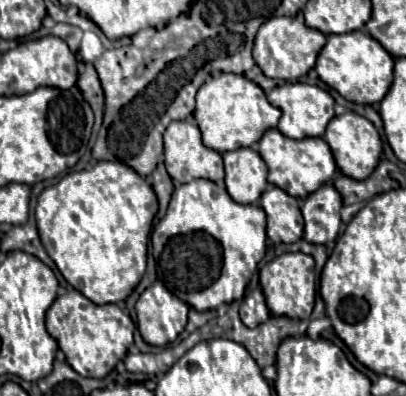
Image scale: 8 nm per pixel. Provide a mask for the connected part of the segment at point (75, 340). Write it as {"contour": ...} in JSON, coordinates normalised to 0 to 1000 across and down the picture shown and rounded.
{"contour":[[[182,730],[148,745],[113,790],[113,836],[143,861],[163,896],[163,917],[202,952],[261,952],[330,866],[330,831],[320,795],[310,795],[291,770],[232,770]]]}

